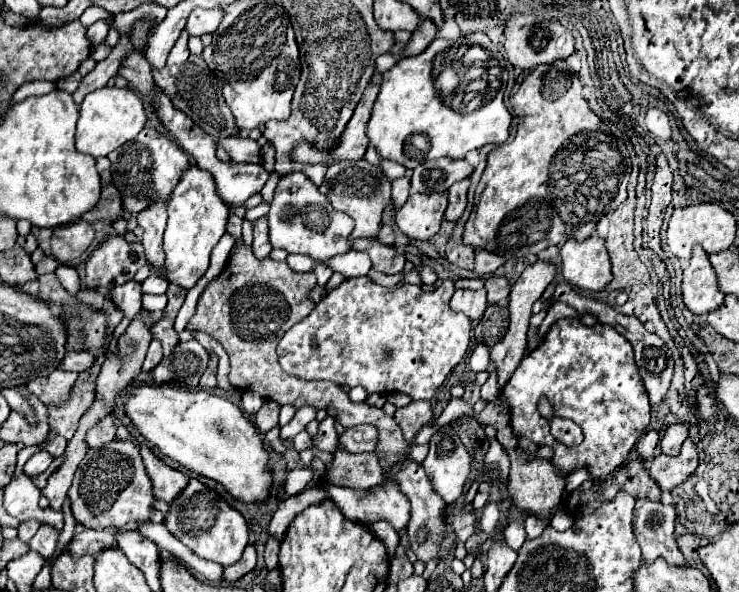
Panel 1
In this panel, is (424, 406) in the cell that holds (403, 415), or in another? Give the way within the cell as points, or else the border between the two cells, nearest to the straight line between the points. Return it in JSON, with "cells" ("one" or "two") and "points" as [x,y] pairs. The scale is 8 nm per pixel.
{"cells":"one","points":[[414,408]]}

